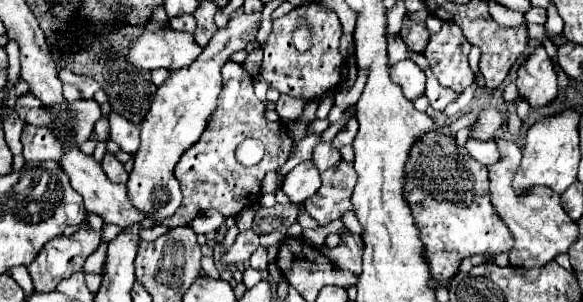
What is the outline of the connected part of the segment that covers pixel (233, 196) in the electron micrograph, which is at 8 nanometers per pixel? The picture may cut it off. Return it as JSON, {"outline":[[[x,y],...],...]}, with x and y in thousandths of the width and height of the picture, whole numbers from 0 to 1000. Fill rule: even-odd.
{"outline":[[[388,205],[381,219],[381,258],[384,291],[374,325],[374,358],[367,384],[360,391],[357,430],[346,444],[340,477],[333,477],[326,497],[316,503],[309,536],[302,543],[302,589],[312,623],[312,682],[298,702],[298,715],[285,722],[278,735],[281,748],[316,748],[326,742],[343,702],[350,695],[374,695],[384,715],[405,715],[422,682],[436,682],[446,662],[446,603],[456,570],[477,563],[501,503],[501,457],[491,444],[491,417],[477,404],[463,404],[453,391],[453,338],[439,325],[432,252],[419,232],[415,212]],[[422,457],[443,457],[456,483],[456,517],[446,543],[432,556],[419,556],[408,543],[401,497],[405,483]]]}

